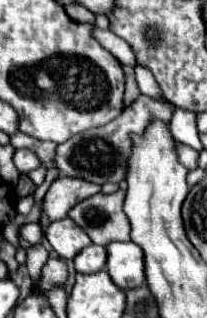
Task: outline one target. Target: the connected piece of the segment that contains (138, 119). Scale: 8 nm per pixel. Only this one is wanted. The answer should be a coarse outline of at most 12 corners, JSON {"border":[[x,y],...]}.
{"border":[[139,95],[111,123],[57,147],[67,177],[121,183],[131,135],[155,119],[173,103]]}

